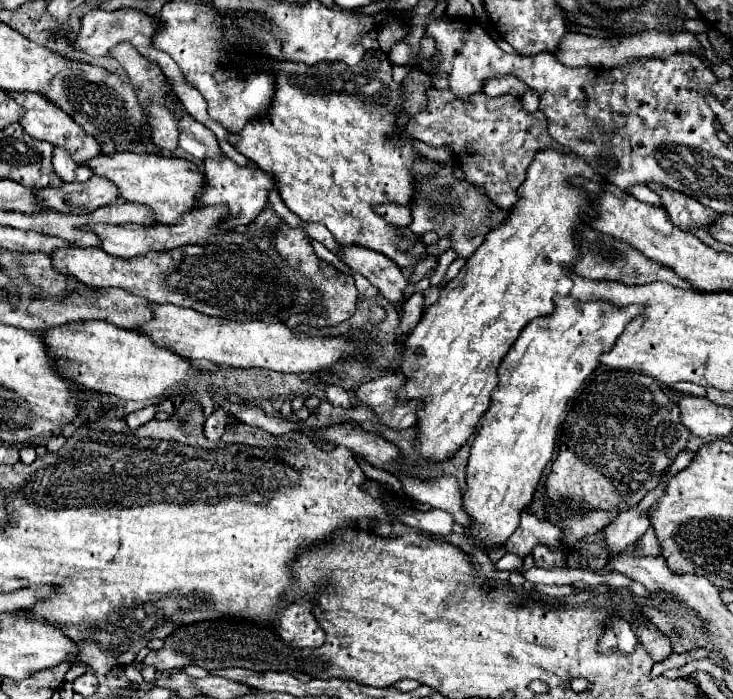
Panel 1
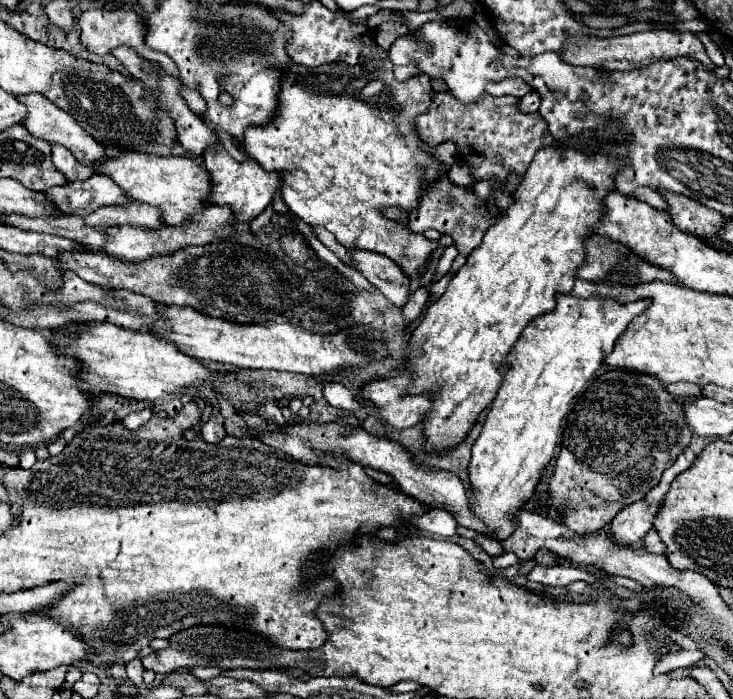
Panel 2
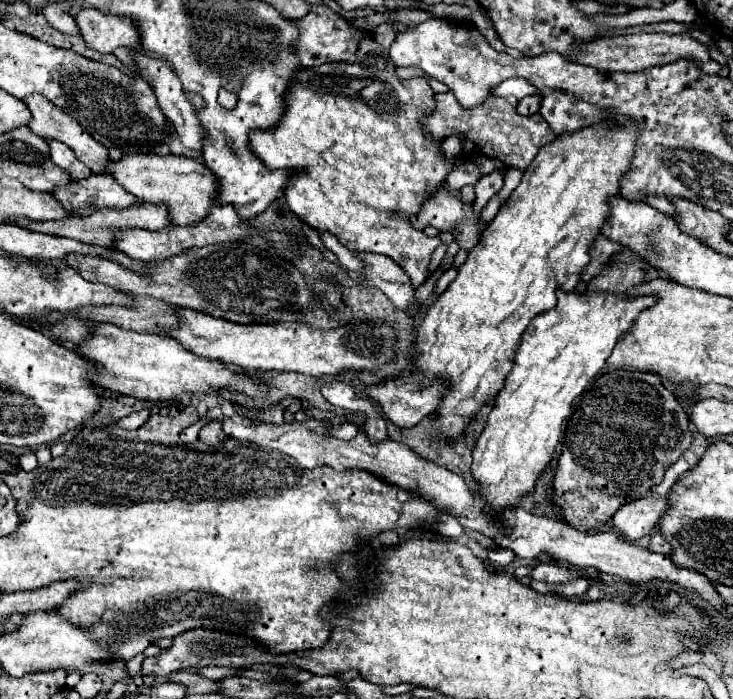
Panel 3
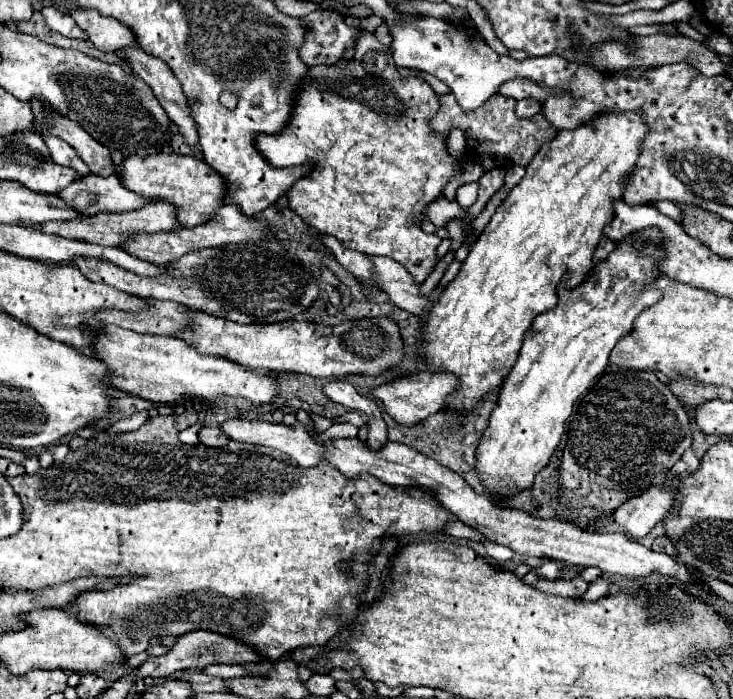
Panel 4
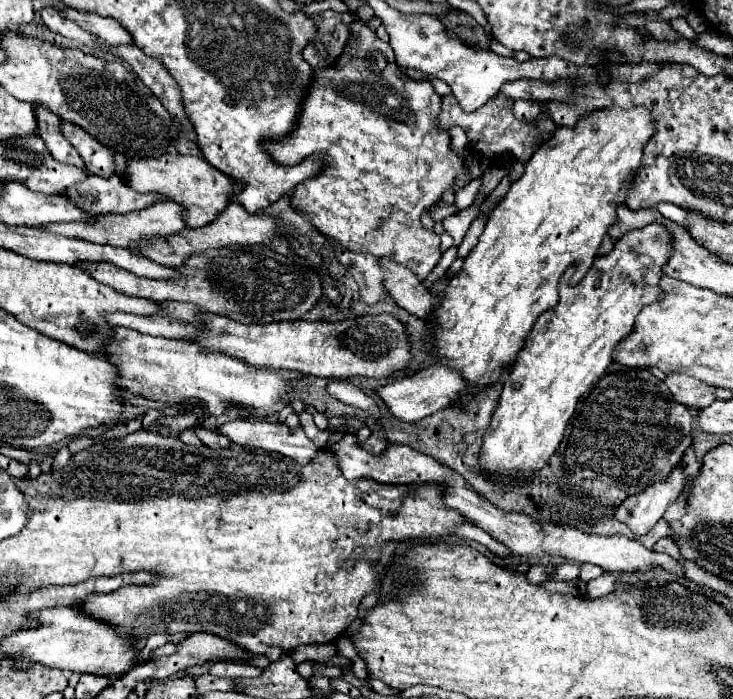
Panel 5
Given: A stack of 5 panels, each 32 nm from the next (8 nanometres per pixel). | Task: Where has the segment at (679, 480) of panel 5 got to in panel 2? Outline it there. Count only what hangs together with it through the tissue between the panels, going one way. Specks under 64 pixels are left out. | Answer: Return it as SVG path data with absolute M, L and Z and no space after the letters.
M636 502L616 514L616 518L608 526L608 536L620 546L630 546L652 528L652 520L658 512L658 504Z

